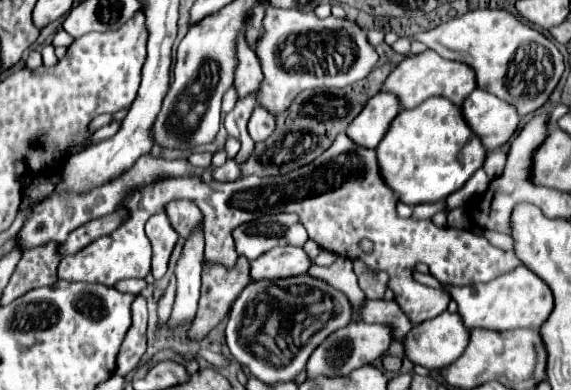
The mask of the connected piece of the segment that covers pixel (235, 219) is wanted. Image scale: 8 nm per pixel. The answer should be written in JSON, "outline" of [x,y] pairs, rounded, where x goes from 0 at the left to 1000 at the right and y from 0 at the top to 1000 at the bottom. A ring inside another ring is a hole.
{"outline":[[[599,341],[588,351],[581,377],[553,408],[553,418],[501,449],[434,449],[406,469],[357,469],[350,449],[287,454],[263,474],[249,474],[249,485],[238,479],[210,526],[224,546],[221,567],[193,603],[182,603],[179,613],[158,623],[158,633],[137,644],[137,654],[112,659],[102,679],[102,715],[179,731],[200,731],[207,715],[228,710],[252,715],[263,700],[263,618],[252,597],[252,572],[263,551],[287,541],[287,531],[305,510],[336,510],[347,531],[361,531],[357,659],[361,669],[382,669],[396,685],[410,685],[417,664],[406,613],[410,582],[455,551],[518,546],[543,597],[543,613],[564,638],[609,664],[634,664],[651,690],[680,695],[687,710],[680,736],[690,746],[694,777],[715,808],[722,833],[736,833],[746,818],[767,813],[788,777],[788,756],[778,746],[753,741],[722,715],[722,685],[729,674],[746,674],[767,721],[792,731],[851,726],[914,674],[900,644],[879,644],[827,592],[806,592],[792,582],[767,587],[757,567],[697,556],[697,500],[690,500],[690,490],[669,469],[669,449],[662,449],[658,387],[620,372],[620,362]],[[634,613],[655,623],[651,649],[637,649],[630,638]]]}

